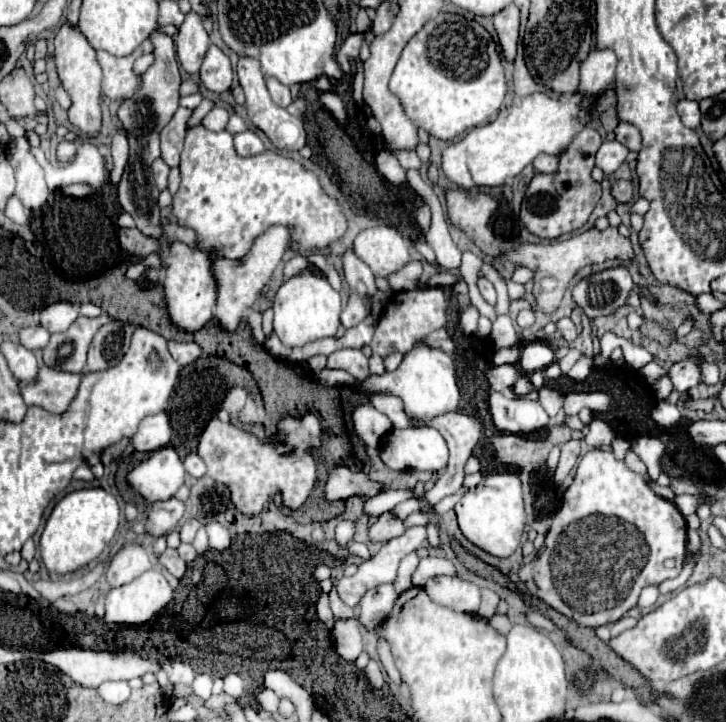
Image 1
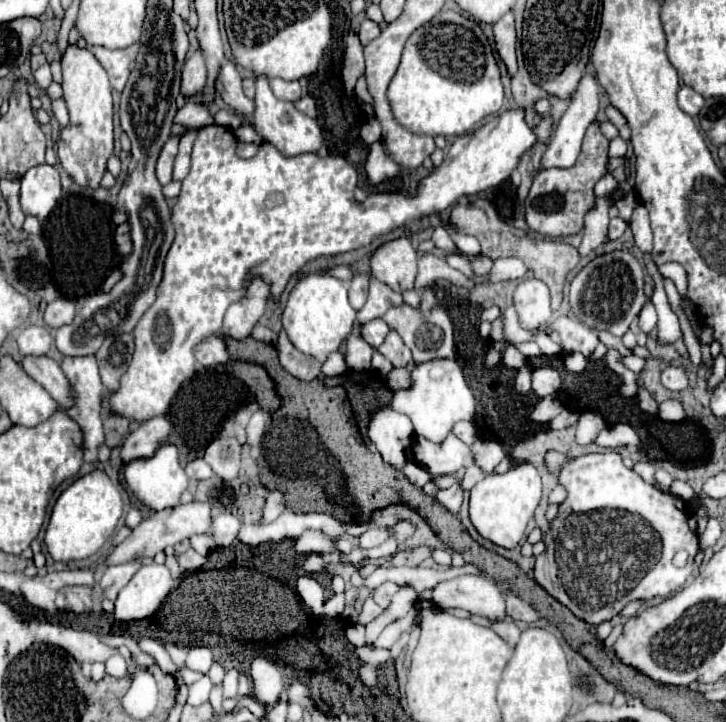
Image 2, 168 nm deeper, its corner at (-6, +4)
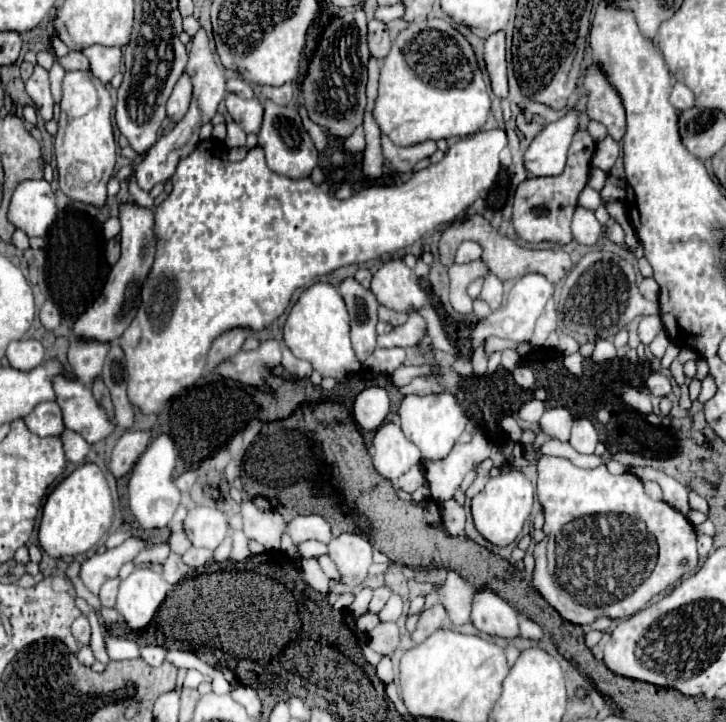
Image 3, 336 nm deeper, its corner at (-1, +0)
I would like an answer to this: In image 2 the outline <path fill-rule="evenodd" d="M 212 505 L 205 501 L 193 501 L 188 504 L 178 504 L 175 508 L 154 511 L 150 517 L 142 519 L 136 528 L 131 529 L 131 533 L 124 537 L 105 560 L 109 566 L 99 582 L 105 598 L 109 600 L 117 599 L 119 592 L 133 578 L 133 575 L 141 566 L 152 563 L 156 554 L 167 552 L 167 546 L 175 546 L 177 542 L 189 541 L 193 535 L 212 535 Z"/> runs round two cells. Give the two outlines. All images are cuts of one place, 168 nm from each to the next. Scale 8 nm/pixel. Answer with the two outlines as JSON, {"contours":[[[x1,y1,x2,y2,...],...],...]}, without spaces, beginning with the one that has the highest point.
{"contours":[[[193,501,188,504,178,504,175,508,154,511,150,517,142,519,131,533,124,537,105,560,106,566,128,564,142,558,153,559,156,554,167,552,167,546,175,546,177,542,189,541,193,535,212,535,212,505,205,501]],[[142,558,140,560,134,560,134,562,128,562,128,564,119,564,109,566,99,582,105,598,109,600,117,599,119,592,126,586,126,584,133,578,133,575,141,566,147,563,152,563,153,560,149,558]]]}

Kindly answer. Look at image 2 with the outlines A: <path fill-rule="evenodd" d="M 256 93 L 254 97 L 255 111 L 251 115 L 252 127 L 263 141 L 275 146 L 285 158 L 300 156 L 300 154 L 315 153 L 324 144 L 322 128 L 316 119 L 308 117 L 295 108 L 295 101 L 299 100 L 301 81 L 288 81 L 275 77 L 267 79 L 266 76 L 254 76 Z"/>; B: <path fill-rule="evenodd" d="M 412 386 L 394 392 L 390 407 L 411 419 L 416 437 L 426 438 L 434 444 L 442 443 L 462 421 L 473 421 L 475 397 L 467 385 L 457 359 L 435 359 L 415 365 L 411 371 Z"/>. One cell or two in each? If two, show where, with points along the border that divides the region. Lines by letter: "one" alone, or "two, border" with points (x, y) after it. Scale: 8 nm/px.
A: two, border (269, 79), (268, 86), (274, 95), (293, 103)
B: one

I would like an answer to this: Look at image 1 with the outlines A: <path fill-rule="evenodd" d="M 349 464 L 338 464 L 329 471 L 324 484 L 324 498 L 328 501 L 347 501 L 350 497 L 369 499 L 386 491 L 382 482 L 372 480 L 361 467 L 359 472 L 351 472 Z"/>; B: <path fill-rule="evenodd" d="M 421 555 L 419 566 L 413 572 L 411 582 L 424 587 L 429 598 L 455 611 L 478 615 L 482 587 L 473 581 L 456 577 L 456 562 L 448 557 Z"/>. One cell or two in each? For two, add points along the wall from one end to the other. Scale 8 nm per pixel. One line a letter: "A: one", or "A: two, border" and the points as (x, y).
A: one
B: two, border (455, 576), (437, 575), (431, 577), (424, 586)

